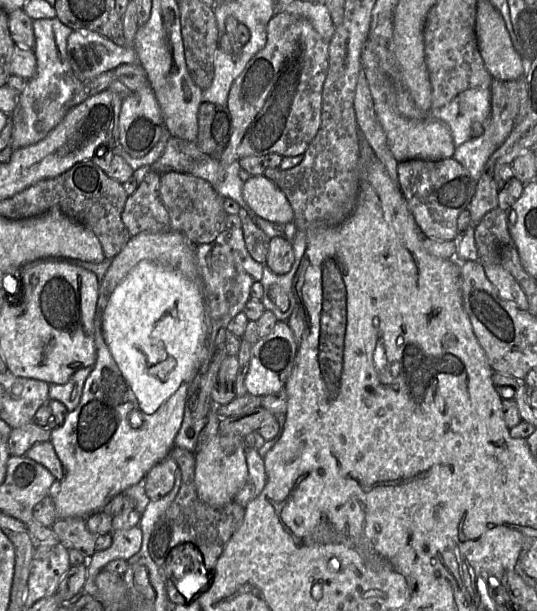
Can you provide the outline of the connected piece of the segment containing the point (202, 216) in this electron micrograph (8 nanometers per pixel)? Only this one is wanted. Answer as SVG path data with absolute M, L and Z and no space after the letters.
M175 171L162 173L159 196L169 214L170 229L183 233L196 246L214 241L226 229L224 197L202 178Z

